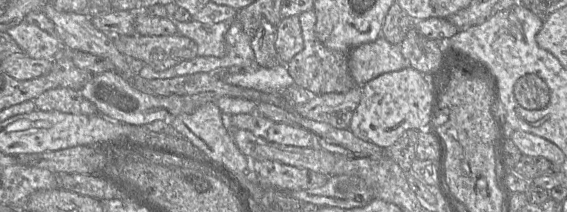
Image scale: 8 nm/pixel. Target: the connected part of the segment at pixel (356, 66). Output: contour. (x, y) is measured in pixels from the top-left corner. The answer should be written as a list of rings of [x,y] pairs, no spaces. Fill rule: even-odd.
[[[383,36],[374,42],[361,44],[348,53],[348,68],[357,86],[377,76],[410,67],[400,45],[389,43]]]

